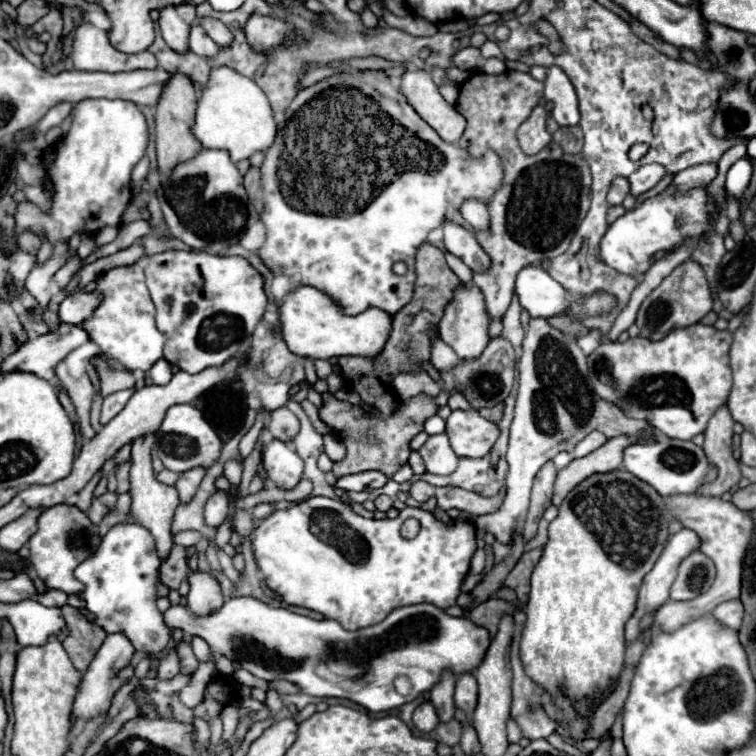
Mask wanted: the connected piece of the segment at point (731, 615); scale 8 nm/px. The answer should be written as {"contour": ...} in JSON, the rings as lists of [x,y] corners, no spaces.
{"contour":[[[739,600],[735,602],[723,602],[713,610],[713,618],[731,630],[739,630],[741,626],[741,618],[743,618],[743,606]]]}

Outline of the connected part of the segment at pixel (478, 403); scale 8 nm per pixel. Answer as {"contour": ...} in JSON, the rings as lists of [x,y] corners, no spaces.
{"contour":[[[495,336],[495,338],[489,340],[487,348],[483,350],[483,354],[479,358],[461,360],[451,370],[439,370],[439,376],[443,380],[441,390],[447,392],[449,396],[455,394],[455,392],[461,392],[467,398],[467,402],[471,404],[471,408],[475,408],[475,410],[493,408],[509,396],[513,382],[515,382],[515,352],[513,352],[513,346],[507,338]]]}

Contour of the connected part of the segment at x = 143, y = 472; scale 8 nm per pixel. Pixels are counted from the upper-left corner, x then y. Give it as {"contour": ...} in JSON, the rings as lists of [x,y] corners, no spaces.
{"contour":[[[145,434],[133,440],[131,444],[131,512],[135,516],[135,522],[139,522],[141,526],[145,526],[147,530],[151,530],[151,534],[155,536],[157,542],[157,550],[161,560],[165,560],[169,556],[169,550],[173,546],[173,538],[171,538],[171,520],[173,520],[173,512],[179,504],[179,492],[175,486],[167,486],[161,484],[155,474],[153,474],[151,446],[156,442],[155,434]]]}

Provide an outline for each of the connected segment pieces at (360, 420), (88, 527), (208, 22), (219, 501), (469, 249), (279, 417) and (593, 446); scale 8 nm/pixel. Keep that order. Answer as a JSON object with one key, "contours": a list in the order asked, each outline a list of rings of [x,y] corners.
{"contours":[[[[433,244],[419,246],[415,266],[417,266],[415,294],[413,294],[411,302],[393,316],[391,334],[385,342],[385,348],[377,356],[341,356],[339,358],[339,366],[355,366],[355,374],[349,368],[349,372],[345,372],[345,378],[349,380],[351,388],[355,392],[359,392],[359,396],[365,402],[373,404],[379,410],[379,414],[377,416],[367,414],[367,420],[365,420],[363,408],[351,406],[349,402],[341,402],[333,394],[327,394],[323,406],[319,408],[321,422],[325,422],[347,444],[345,460],[333,464],[332,472],[337,478],[365,472],[365,470],[377,470],[377,472],[383,472],[387,478],[393,478],[393,474],[401,466],[407,464],[407,458],[411,452],[409,440],[423,430],[425,418],[429,418],[437,412],[437,406],[431,402],[429,396],[419,394],[419,396],[411,398],[409,402],[401,402],[389,384],[393,374],[405,372],[405,370],[421,370],[417,362],[429,360],[431,344],[427,338],[427,330],[431,326],[437,326],[439,318],[443,316],[445,304],[453,296],[453,288],[457,284],[461,284],[459,278],[447,266],[443,252]]],[[[57,504],[41,512],[41,516],[37,518],[37,532],[29,538],[31,564],[47,588],[55,588],[65,594],[77,594],[79,590],[83,590],[83,584],[77,582],[73,570],[83,560],[87,560],[89,554],[95,552],[95,546],[99,546],[99,542],[101,538],[95,534],[95,524],[89,522],[85,512],[75,506]]],[[[199,18],[199,26],[201,26],[219,46],[229,46],[229,44],[231,44],[231,30],[227,30],[227,26],[223,26],[219,20],[215,20],[215,18]]],[[[215,490],[215,494],[211,494],[211,498],[205,504],[205,522],[213,528],[217,528],[225,518],[227,518],[227,510],[229,508],[229,496],[223,490]]],[[[445,220],[443,222],[443,244],[445,248],[461,258],[473,272],[475,270],[487,270],[487,254],[483,254],[483,248],[479,242],[475,242],[473,232],[465,230],[463,226]]],[[[285,406],[277,408],[271,412],[269,422],[265,424],[265,428],[277,438],[277,440],[291,440],[297,432],[299,432],[299,420],[295,418],[295,414],[291,414]]],[[[591,432],[589,433],[577,446],[574,450],[574,456],[587,456],[589,452],[593,452],[593,450],[597,450],[599,446],[603,446],[603,442],[605,442],[605,436],[603,436],[603,432]]]]}

